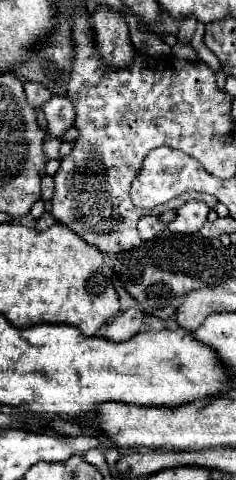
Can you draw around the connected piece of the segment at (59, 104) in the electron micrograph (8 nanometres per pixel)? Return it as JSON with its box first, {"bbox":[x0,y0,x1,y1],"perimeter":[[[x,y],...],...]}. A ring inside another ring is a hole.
{"bbox":[42,96,76,138],"perimeter":[[[52,96],[44,106],[42,106],[46,118],[48,118],[48,132],[54,138],[62,138],[66,130],[70,130],[74,126],[74,118],[76,118],[76,110],[72,106],[72,102],[66,96]]]}

